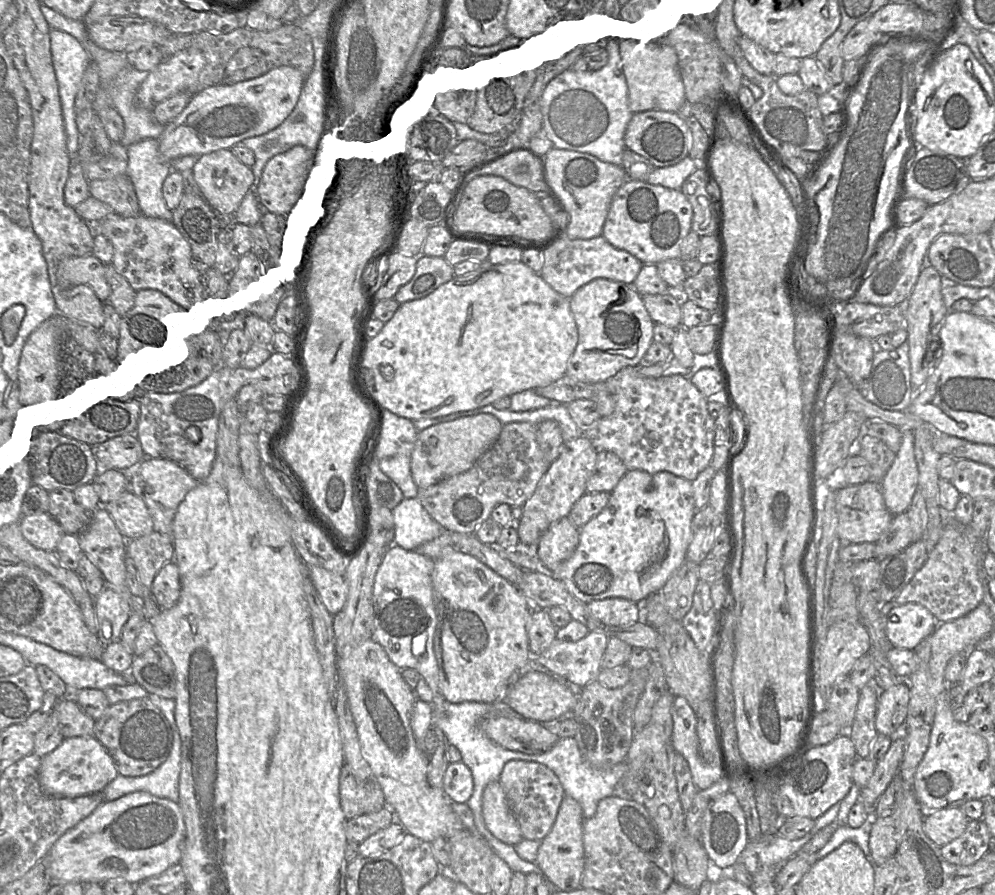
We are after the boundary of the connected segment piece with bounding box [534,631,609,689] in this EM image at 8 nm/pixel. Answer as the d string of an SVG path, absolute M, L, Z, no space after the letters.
M589 631L582 639L572 642L555 638L534 660L576 689L582 689L597 680L608 639L600 631Z

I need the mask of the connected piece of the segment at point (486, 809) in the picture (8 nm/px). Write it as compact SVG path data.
M499 781L490 782L483 791L482 814L487 829L498 840L515 846L523 840L521 829L512 814Z

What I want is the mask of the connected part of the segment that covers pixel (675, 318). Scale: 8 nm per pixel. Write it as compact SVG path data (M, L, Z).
M670 294L641 295L645 308L654 323L678 329L681 327L681 307Z

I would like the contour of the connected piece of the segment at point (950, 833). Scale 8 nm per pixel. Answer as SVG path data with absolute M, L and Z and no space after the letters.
M941 808L923 817L926 835L939 847L960 837L970 819L960 808Z

